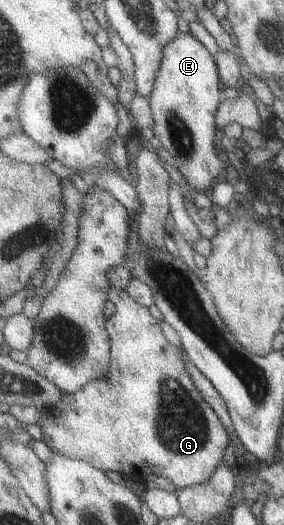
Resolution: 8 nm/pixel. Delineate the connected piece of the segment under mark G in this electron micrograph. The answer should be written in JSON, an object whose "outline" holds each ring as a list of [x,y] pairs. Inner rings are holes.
{"outline":[[[112,289],[109,291],[109,299],[113,301],[115,305],[115,312],[112,317],[108,319],[108,336],[111,340],[111,358],[109,359],[109,369],[105,373],[103,382],[91,382],[82,387],[80,390],[75,391],[75,393],[65,394],[63,401],[57,405],[57,407],[51,408],[50,410],[43,410],[43,423],[40,423],[40,427],[44,432],[45,443],[57,453],[61,455],[67,455],[67,457],[72,457],[73,459],[78,459],[81,461],[87,461],[87,463],[92,463],[93,467],[100,469],[101,471],[112,471],[112,472],[122,472],[125,473],[127,470],[136,469],[144,475],[145,477],[149,475],[161,475],[165,477],[175,485],[177,490],[191,487],[192,485],[199,485],[200,483],[205,483],[209,481],[209,477],[213,475],[213,472],[223,461],[223,456],[225,455],[225,447],[229,445],[229,435],[221,423],[221,419],[217,417],[213,408],[201,397],[191,375],[187,373],[185,369],[185,361],[188,360],[187,355],[179,353],[177,347],[173,347],[167,337],[163,335],[161,327],[159,327],[159,321],[151,315],[149,309],[137,303],[136,300],[132,298],[124,289]]]}

